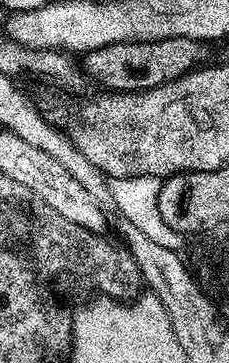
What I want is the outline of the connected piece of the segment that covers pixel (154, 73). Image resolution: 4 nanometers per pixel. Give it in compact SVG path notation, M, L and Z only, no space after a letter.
M190 38L118 42L83 53L82 71L89 81L97 80L101 89L110 92L145 92L201 67L209 59L208 48L205 41Z

